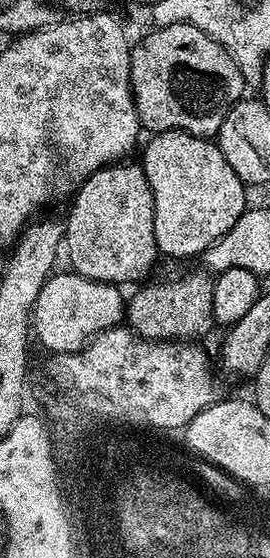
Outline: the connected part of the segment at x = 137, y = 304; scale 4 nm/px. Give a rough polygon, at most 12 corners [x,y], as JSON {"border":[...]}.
{"border":[[187,272],[135,292],[125,324],[146,340],[213,328],[214,279]]}

